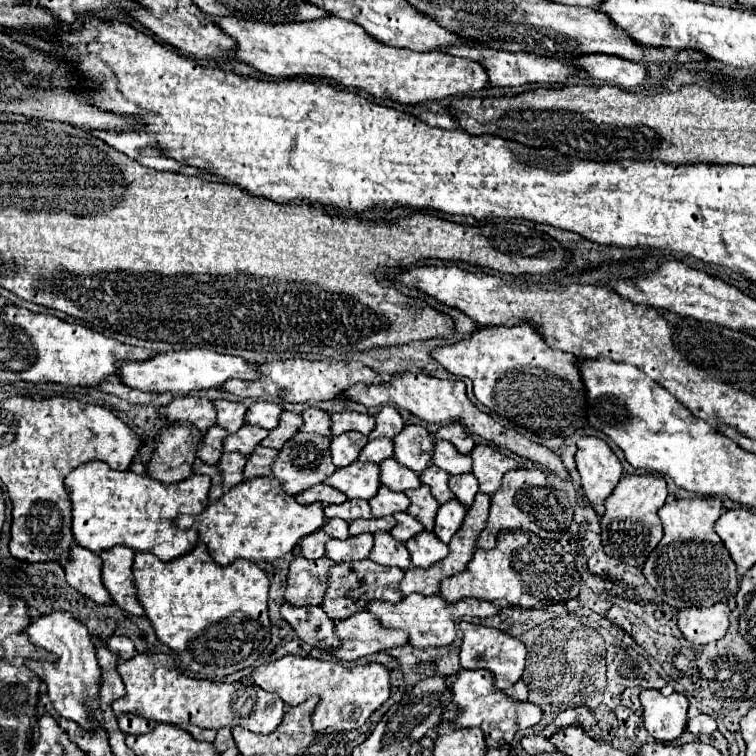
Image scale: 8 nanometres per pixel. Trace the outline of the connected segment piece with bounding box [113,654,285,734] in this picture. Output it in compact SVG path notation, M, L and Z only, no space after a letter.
M135 654L127 662L119 662L117 672L125 684L125 698L113 702L115 714L139 714L147 720L165 724L195 724L199 728L223 728L241 726L257 734L269 734L275 730L285 714L285 704L277 694L265 692L259 686L243 686L241 682L211 682L197 680L179 674L169 666L165 654Z

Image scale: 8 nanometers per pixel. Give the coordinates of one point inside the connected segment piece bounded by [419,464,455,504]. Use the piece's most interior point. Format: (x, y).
(435, 478)

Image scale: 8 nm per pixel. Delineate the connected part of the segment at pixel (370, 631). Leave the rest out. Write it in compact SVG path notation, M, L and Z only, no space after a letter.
M357 612L347 620L337 622L335 634L343 644L339 650L331 650L331 654L339 660L357 660L361 656L405 646L409 642L409 634L379 626L379 620L369 612Z

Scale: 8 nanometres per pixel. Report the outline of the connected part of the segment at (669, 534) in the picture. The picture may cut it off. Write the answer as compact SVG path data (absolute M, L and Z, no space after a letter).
M683 498L669 502L659 510L665 536L649 554L643 574L661 600L669 606L675 606L677 610L705 608L725 602L727 594L739 586L735 562L713 530L713 524L721 516L721 508L721 498Z

